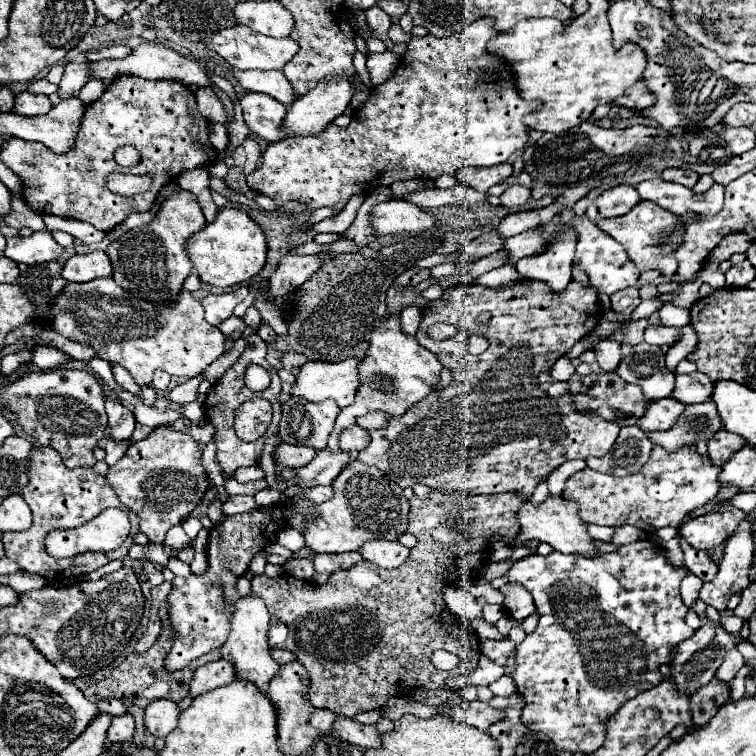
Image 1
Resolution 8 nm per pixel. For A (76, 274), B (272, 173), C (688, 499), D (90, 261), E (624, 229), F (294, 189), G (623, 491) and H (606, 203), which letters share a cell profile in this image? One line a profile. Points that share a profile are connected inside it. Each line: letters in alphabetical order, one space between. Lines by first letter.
A D
B F
C G
E
H

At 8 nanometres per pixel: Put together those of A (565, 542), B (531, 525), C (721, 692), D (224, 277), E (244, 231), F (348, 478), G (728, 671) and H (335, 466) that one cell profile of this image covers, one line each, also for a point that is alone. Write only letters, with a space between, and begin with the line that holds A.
A B
C
D E
F
G
H

